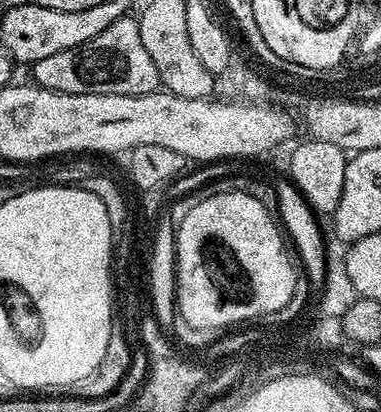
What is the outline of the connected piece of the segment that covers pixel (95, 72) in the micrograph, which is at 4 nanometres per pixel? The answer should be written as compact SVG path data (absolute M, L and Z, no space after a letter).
M133 16L115 20L111 28L99 32L95 40L87 40L87 44L32 63L31 70L36 85L68 94L151 94L161 86L155 60L143 48L143 36L139 36L139 24Z

